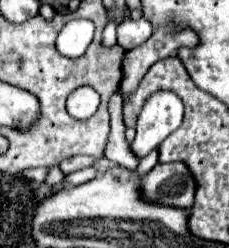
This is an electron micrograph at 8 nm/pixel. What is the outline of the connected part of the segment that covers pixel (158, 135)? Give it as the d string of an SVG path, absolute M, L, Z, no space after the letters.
M159 90L149 96L137 116L137 136L131 144L133 152L143 158L159 146L183 120L183 102L175 92Z

